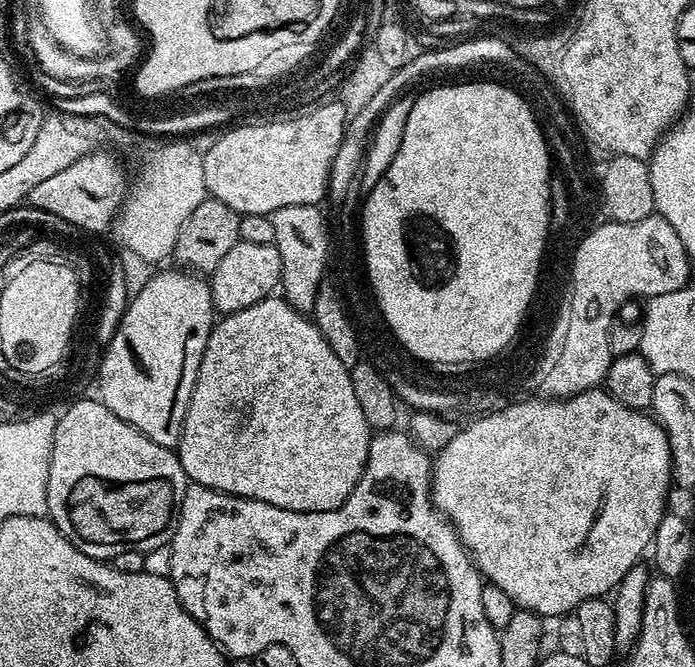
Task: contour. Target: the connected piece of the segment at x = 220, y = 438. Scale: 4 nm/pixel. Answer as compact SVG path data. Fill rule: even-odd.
M273 294L262 302L254 302L254 306L246 306L246 310L227 313L215 321L210 338L206 342L206 350L202 354L202 362L186 410L178 455L184 473L193 484L201 484L231 496L270 502L270 506L282 506L295 512L325 512L342 506L342 502L350 498L354 486L358 486L368 461L368 447L373 435L373 429L369 428L366 422L366 414L362 414L362 406L358 406L358 397L354 395L354 382L349 368L342 364L326 338L319 332L318 326L305 313L299 312L287 300Z

